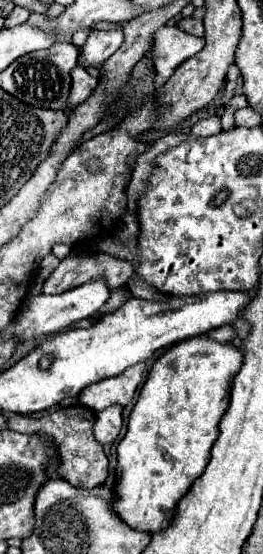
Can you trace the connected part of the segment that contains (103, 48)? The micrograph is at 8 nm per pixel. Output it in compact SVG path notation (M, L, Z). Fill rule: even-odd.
M117 26L115 30L91 30L87 36L87 42L81 48L83 64L87 66L99 66L103 64L117 48L123 44L123 30Z

